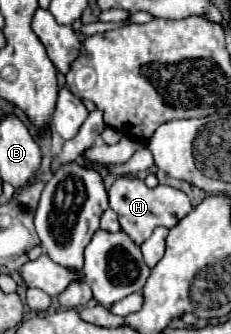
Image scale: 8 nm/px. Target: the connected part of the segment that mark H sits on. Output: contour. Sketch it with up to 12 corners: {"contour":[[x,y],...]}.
{"contour":[[122,175],[110,209],[136,243],[174,227],[192,209],[174,187]]}

